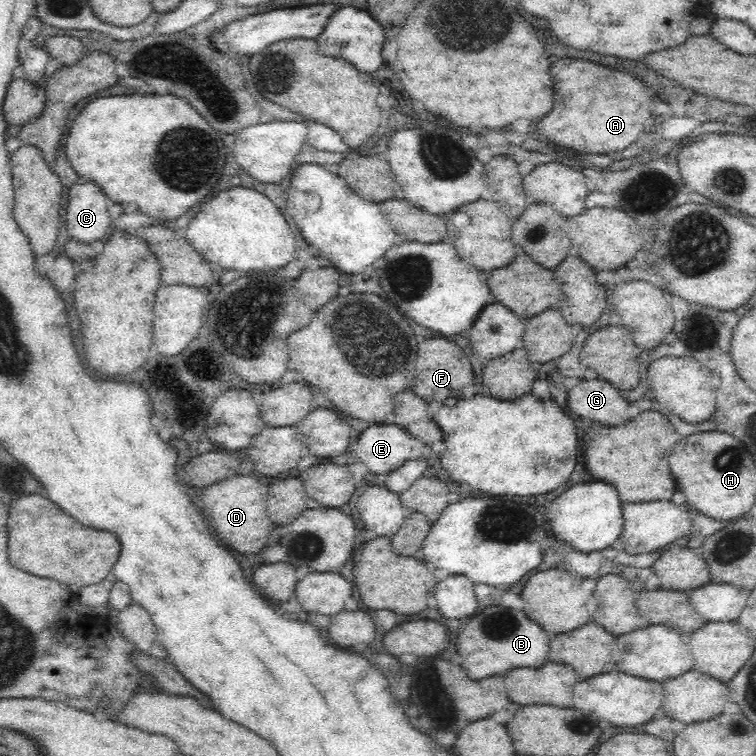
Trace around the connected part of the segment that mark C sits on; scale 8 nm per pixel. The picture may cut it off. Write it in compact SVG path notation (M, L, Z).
M94 182L74 183L69 188L65 226L72 239L80 242L103 242L112 232L108 207L111 204L104 191Z

